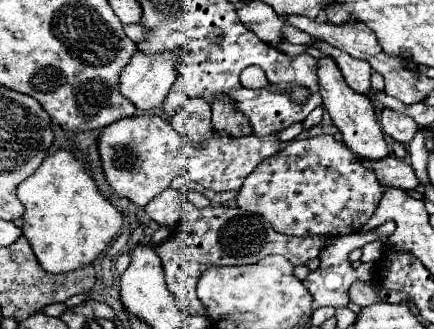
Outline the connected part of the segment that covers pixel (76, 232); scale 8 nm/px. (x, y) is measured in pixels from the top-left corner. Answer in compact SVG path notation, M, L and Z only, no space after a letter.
M56 151L18 187L24 205L22 233L46 273L68 273L92 265L122 227L122 215L106 201L84 169L68 151Z

